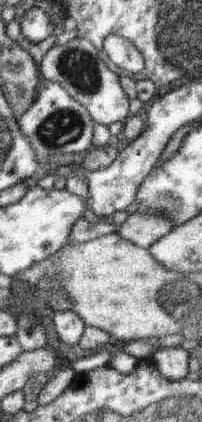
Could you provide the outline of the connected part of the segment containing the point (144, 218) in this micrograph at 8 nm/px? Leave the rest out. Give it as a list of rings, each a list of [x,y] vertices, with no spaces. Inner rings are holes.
[[[133,212],[119,226],[119,234],[131,244],[149,249],[158,238],[164,237],[173,227],[173,221],[160,214]]]

